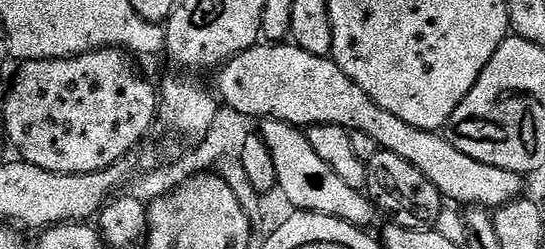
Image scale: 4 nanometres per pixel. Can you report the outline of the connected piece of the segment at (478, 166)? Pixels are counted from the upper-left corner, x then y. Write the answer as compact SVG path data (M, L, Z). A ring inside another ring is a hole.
M260 42L254 48L245 50L234 56L232 60L228 60L218 69L217 75L219 75L217 96L226 107L259 122L283 120L287 124L296 125L304 130L310 128L312 124L328 124L346 128L350 133L369 134L369 138L373 138L373 142L377 142L382 151L397 154L397 158L405 158L405 162L417 166L417 170L421 170L421 174L425 174L425 178L429 178L429 182L437 186L444 201L452 205L467 204L466 206L494 210L524 195L524 177L520 173L477 162L477 158L469 158L469 154L461 154L457 146L449 143L446 135L439 132L426 132L409 126L409 122L401 122L397 114L389 114L389 110L377 106L377 102L373 102L373 98L369 98L369 94L365 94L365 90L361 90L361 86L357 86L357 82L353 82L349 74L341 71L334 60L317 54L309 54L293 42Z

